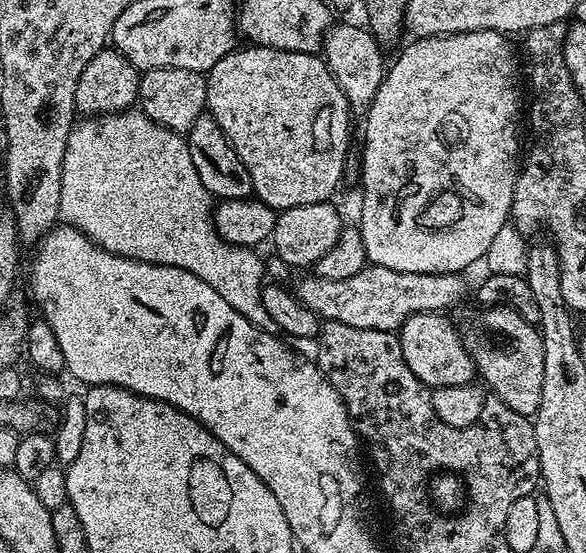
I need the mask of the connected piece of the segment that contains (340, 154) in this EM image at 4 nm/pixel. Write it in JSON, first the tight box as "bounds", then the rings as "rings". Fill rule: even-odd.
{"bounds":[205,46,349,210],"rings":[[[241,46],[227,53],[205,76],[208,115],[219,122],[223,134],[243,158],[256,199],[274,210],[324,204],[337,187],[342,187],[349,148],[349,103],[320,55],[278,48]]]}

